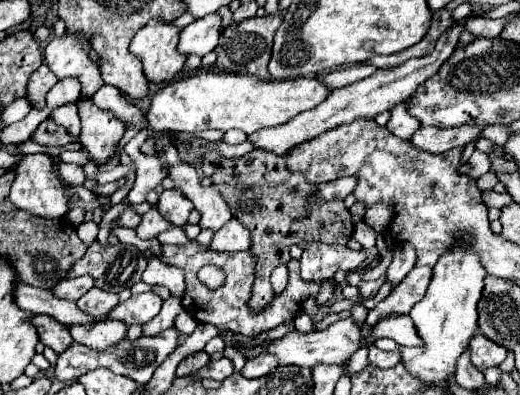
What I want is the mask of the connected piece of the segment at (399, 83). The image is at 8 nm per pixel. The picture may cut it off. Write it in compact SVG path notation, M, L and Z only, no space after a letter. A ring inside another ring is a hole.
M463 25L449 27L449 31L445 31L439 37L439 41L435 45L435 51L431 55L407 61L405 65L401 65L397 69L391 69L391 71L383 71L383 69L375 71L375 75L371 75L363 81L357 81L353 85L347 85L347 87L341 87L341 89L331 89L331 93L325 97L325 101L321 105L317 105L317 107L313 107L305 113L299 113L297 117L293 117L293 121L287 121L285 125L257 131L257 133L249 135L249 141L253 143L255 149L271 151L275 155L285 155L293 147L297 147L297 145L333 129L333 127L355 121L357 117L375 117L383 111L389 111L393 105L403 103L409 97L409 93L413 93L413 89L417 89L417 85L421 85L421 81L427 81L433 73L437 73L437 69L443 65L443 61L453 53L463 29L465 29Z

